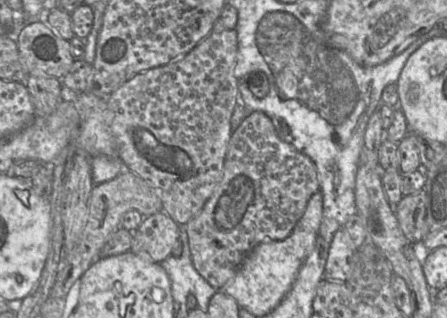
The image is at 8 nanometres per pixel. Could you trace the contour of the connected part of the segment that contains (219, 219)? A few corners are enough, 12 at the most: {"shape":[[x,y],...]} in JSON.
{"shape":[[265,113],[231,135],[220,183],[185,224],[221,290],[292,233],[314,162]]}

